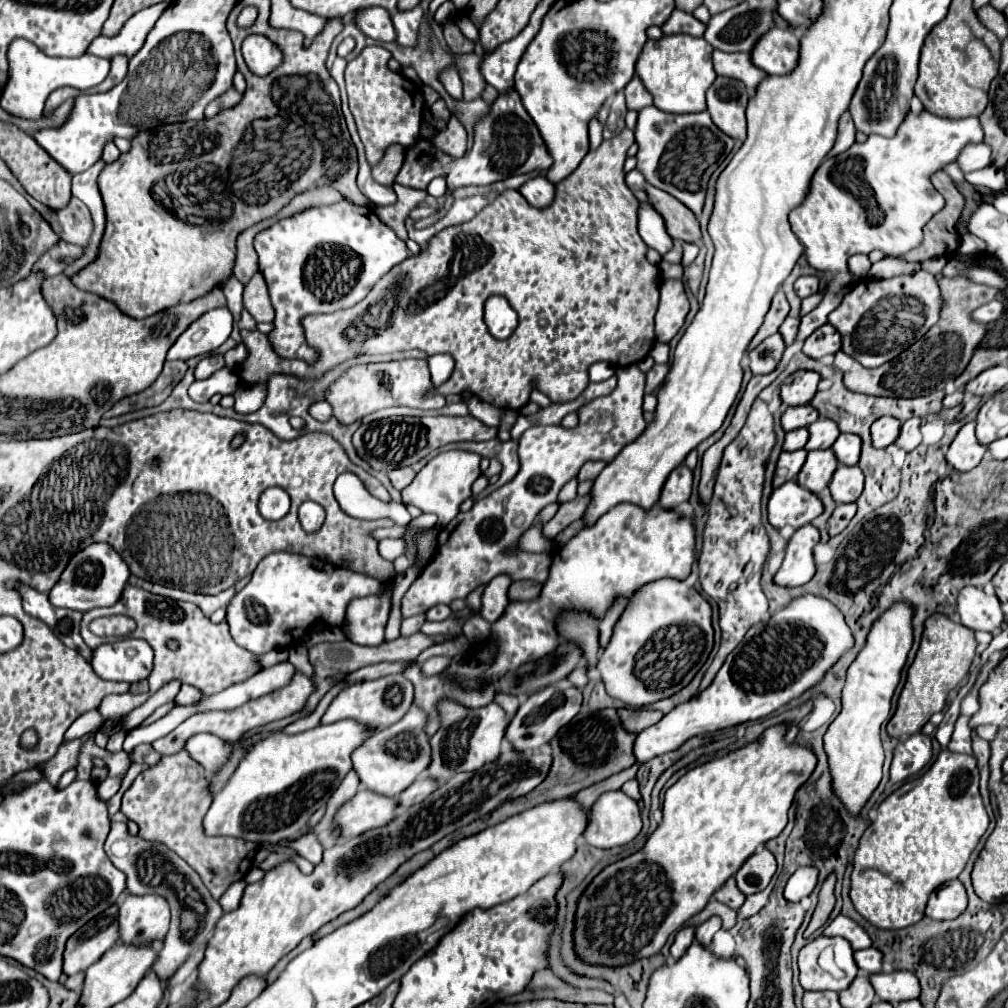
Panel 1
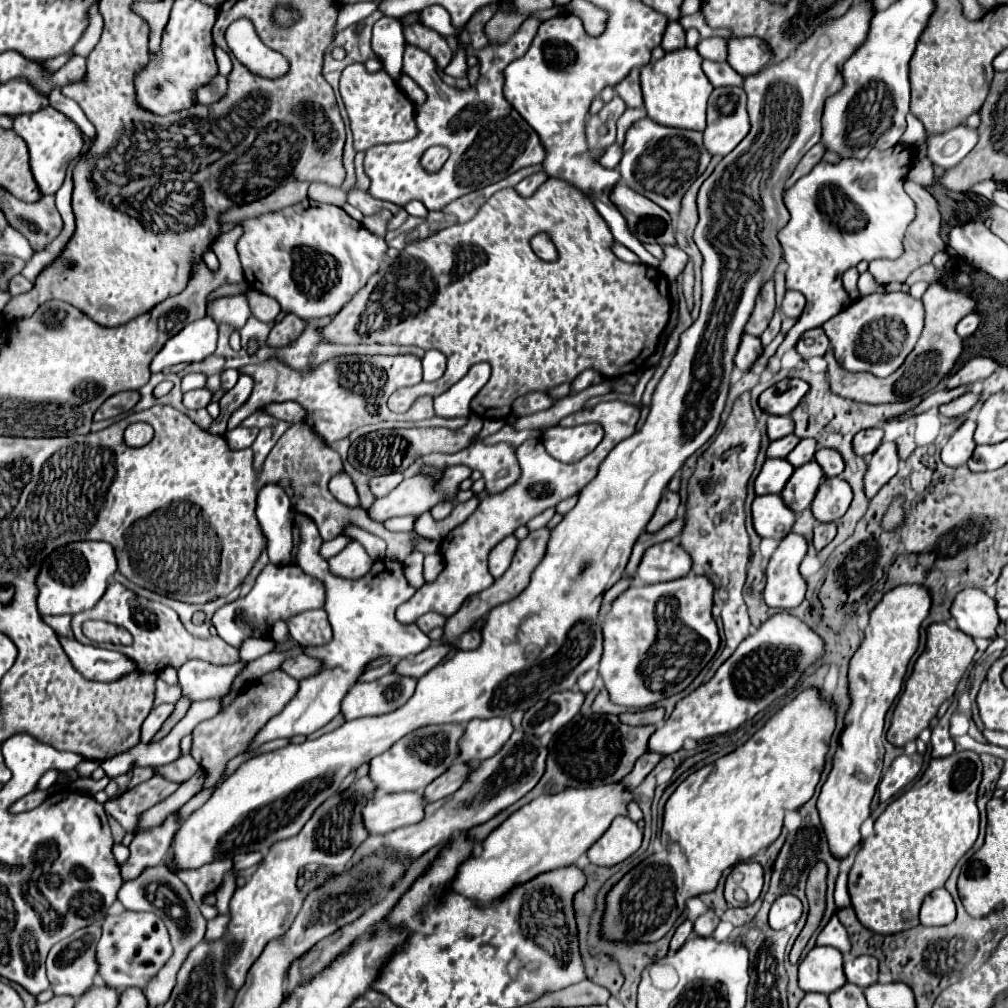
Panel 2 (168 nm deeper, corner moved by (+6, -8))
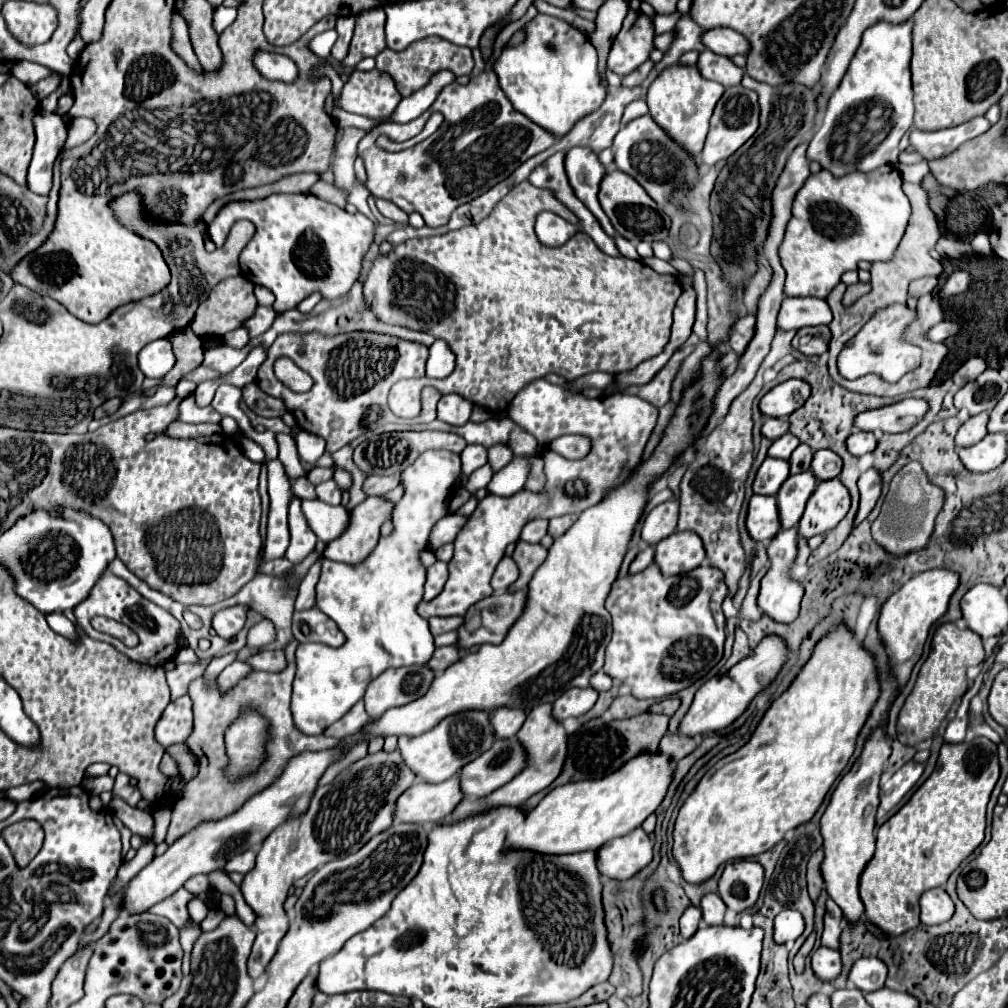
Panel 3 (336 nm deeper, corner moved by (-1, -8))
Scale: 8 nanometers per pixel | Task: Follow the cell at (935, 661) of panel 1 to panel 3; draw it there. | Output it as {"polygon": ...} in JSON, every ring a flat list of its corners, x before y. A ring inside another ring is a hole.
{"polygon":[[942,623,932,637,932,651,922,663,916,685,906,697,906,703,898,715,898,741,904,745,916,745,924,739,932,739,934,731,946,719,952,703,968,689,966,669,984,661,982,639,970,629,958,629,954,623]]}

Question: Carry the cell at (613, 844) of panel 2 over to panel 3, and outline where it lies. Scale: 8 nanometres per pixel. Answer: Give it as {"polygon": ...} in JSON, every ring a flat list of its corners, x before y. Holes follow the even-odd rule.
{"polygon":[[638,827,624,837,608,841,598,853,598,871,616,881,626,881,652,861,652,841]]}

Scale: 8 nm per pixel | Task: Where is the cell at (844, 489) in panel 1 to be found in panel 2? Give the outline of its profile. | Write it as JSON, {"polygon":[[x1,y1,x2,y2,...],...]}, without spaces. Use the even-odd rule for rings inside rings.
{"polygon":[[829,477,829,479,823,479,823,483,819,485,819,491,813,499,811,509,817,521,829,523,843,517,851,501,853,501,851,485,841,477,833,477,833,479]]}

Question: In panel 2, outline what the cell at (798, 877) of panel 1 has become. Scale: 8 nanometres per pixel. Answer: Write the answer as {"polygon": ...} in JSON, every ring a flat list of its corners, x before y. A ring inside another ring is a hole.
{"polygon":[[791,893,781,895,781,897,777,897,777,901,773,903,773,907,769,911,769,925,773,929,785,929,791,923,799,921,801,911,803,911,803,905,797,895,791,895]]}

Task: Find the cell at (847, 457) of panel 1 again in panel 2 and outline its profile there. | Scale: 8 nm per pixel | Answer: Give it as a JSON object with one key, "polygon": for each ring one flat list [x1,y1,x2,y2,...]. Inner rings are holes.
{"polygon":[[819,449,819,451,815,453,815,461,821,465,825,477,841,475,843,469,845,469,843,457,841,457,835,449]]}

